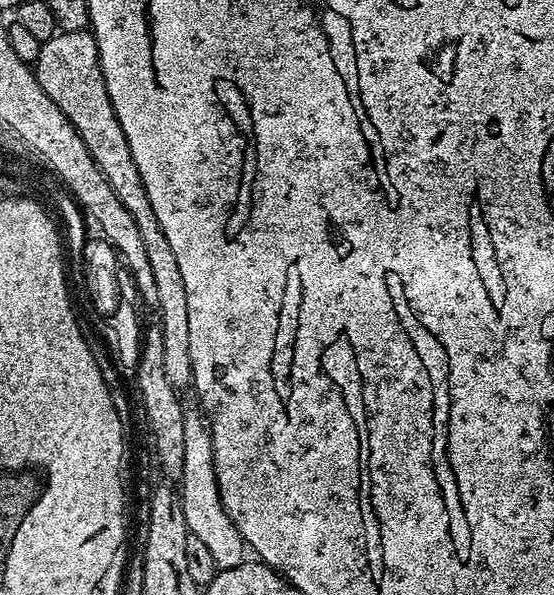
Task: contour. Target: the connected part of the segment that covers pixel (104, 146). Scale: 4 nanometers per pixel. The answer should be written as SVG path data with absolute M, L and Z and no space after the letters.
M89 30L59 31L52 38L42 41L42 49L32 67L44 94L48 94L48 98L64 110L64 118L76 126L76 132L84 138L84 146L88 146L96 166L100 166L104 178L108 178L112 190L116 190L116 198L124 202L128 214L132 214L132 218L136 218L136 226L140 226L140 235L144 237L144 246L148 250L148 262L152 265L152 279L156 282L156 311L164 336L165 377L174 388L184 390L184 387L191 385L194 377L192 354L188 350L188 294L184 291L184 277L176 263L176 253L172 251L172 246L168 246L168 238L156 218L156 210L152 210L152 202L148 202L148 190L144 190L140 170L136 170L128 138L124 138L124 126L120 126L116 110L112 110L112 98L108 98L94 33Z

